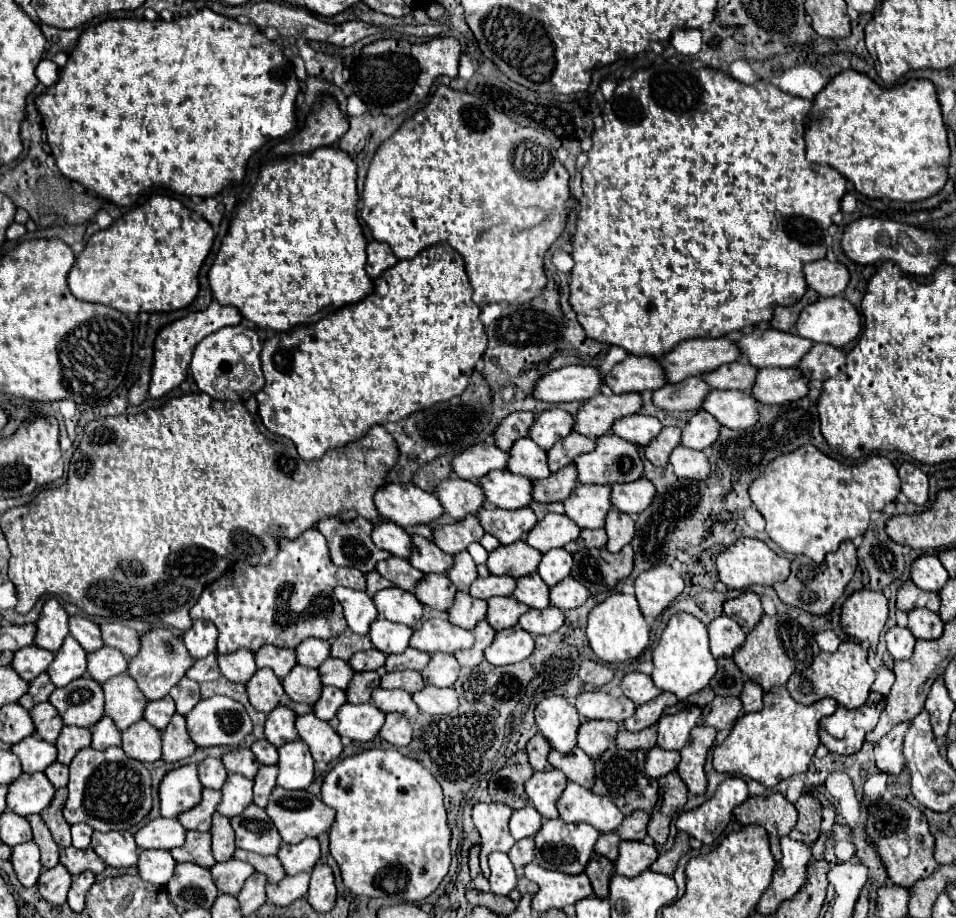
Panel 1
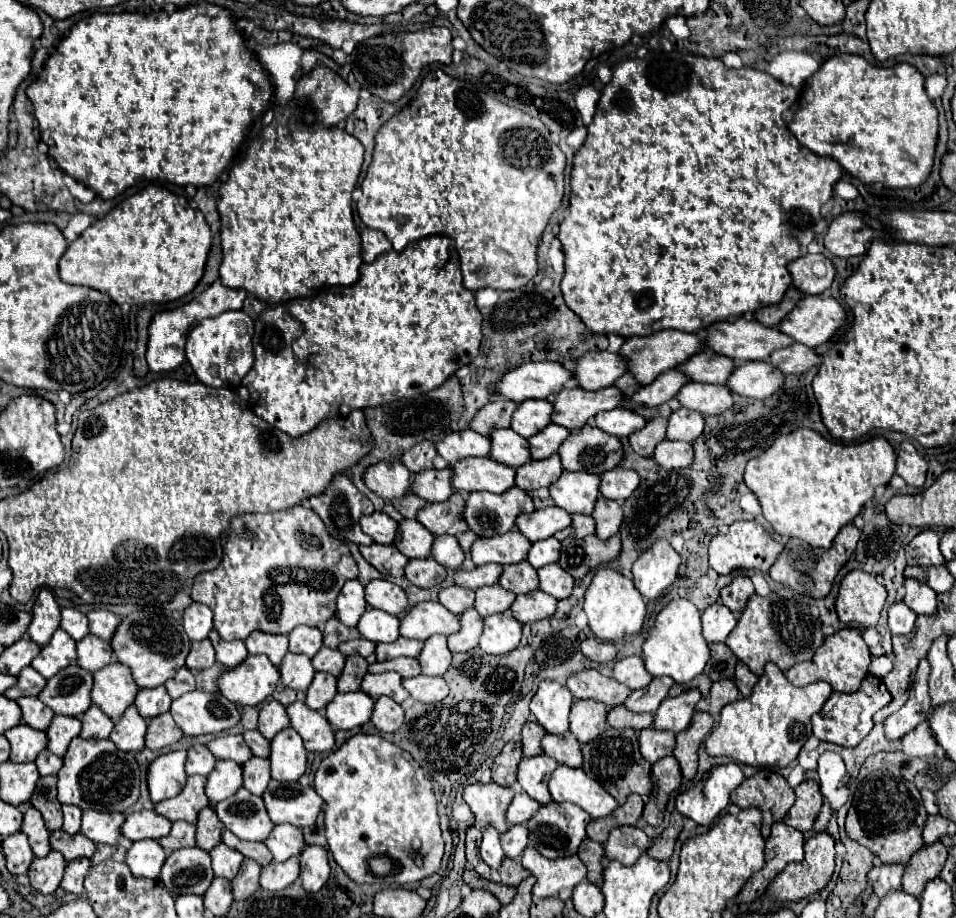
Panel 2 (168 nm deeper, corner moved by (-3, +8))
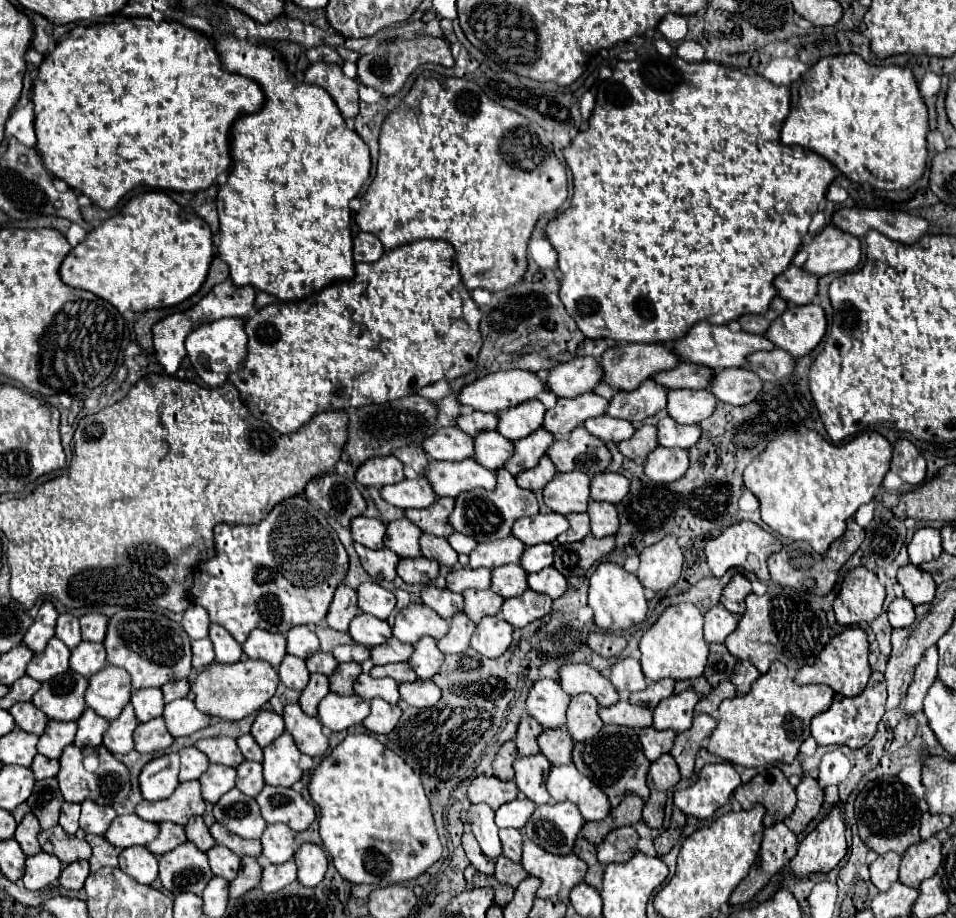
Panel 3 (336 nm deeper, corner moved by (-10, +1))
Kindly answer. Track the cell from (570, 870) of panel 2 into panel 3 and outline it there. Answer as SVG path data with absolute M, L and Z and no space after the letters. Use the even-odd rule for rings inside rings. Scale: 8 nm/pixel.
M524 841L520 863L530 875L542 879L542 885L536 891L542 899L556 897L560 889L576 887L588 869L576 855L552 855L532 841Z

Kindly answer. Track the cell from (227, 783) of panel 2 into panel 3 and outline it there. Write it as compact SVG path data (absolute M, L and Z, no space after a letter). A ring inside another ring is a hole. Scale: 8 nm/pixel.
M210 763L210 767L200 777L204 801L216 803L216 799L220 799L226 791L230 791L234 783L236 783L236 769Z

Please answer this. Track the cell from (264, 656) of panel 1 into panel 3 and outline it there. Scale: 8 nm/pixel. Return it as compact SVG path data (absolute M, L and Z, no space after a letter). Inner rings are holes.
M254 629L242 643L242 651L248 659L262 659L268 661L274 669L278 669L278 663L286 655L286 639L280 633Z

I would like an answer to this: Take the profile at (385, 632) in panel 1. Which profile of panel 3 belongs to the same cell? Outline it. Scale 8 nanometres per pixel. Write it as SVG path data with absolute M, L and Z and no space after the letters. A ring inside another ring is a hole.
M360 613L352 619L348 633L356 643L376 647L378 643L384 643L386 639L392 637L392 627L382 619L374 619L374 615Z

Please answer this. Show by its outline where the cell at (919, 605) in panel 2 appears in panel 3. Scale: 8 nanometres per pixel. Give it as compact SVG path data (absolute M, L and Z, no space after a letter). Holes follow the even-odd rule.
M912 563L898 569L898 583L904 587L904 597L908 597L914 605L930 603L934 599L934 579L930 579L926 571L920 571Z

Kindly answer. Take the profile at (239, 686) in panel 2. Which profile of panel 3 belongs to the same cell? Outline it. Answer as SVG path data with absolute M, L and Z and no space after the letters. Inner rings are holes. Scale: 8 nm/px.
M242 659L230 665L218 661L206 665L204 671L200 671L200 675L194 681L190 681L190 691L194 693L194 703L202 713L210 717L238 721L262 709L262 705L268 703L274 695L276 685L278 673L274 667L270 667L268 663L254 663L250 659Z

